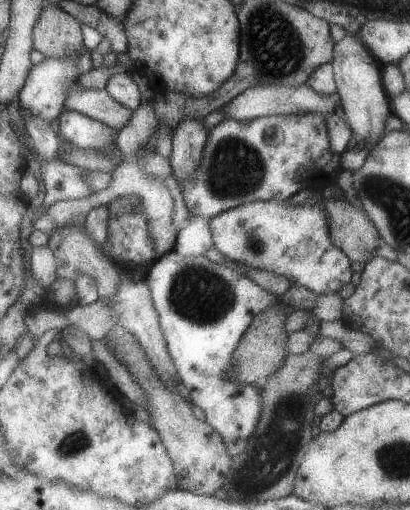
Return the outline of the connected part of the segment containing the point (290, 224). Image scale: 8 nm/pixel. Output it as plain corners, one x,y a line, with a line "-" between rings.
323,199
315,205
290,206
286,201
254,201
211,219
215,236
215,246
236,264
255,269
264,269
285,276
291,284
305,286
319,295
337,293
342,286
351,282
351,260
346,253
335,247
330,240
327,214
321,207

